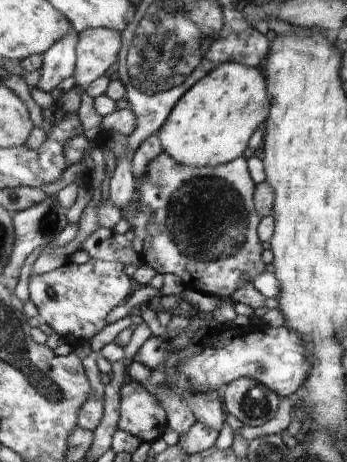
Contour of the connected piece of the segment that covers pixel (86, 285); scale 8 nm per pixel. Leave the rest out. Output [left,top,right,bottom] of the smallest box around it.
[29,258,134,344]

